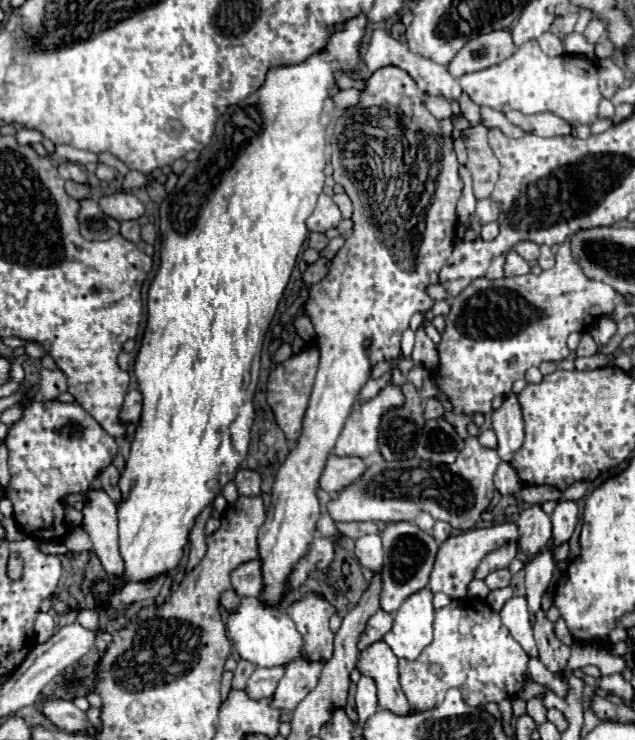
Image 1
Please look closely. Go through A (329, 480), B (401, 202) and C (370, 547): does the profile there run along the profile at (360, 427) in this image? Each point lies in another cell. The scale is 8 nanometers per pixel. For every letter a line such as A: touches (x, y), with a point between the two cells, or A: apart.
A: touches (348, 455)
B: touches (343, 426)
C: apart

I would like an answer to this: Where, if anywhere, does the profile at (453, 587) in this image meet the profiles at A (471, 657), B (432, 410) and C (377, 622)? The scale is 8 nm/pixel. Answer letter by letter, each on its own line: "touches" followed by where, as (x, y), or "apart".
A: touches (459, 598)
B: apart
C: apart

